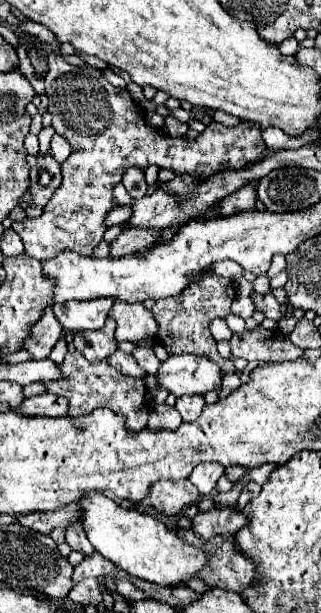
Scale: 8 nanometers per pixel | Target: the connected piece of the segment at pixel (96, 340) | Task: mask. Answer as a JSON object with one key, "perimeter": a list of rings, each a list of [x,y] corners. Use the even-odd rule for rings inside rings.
{"perimeter":[[[108,317],[106,325],[98,331],[84,331],[74,335],[74,347],[92,363],[104,361],[108,355],[112,355],[116,347],[116,337],[114,337],[116,323]]]}

